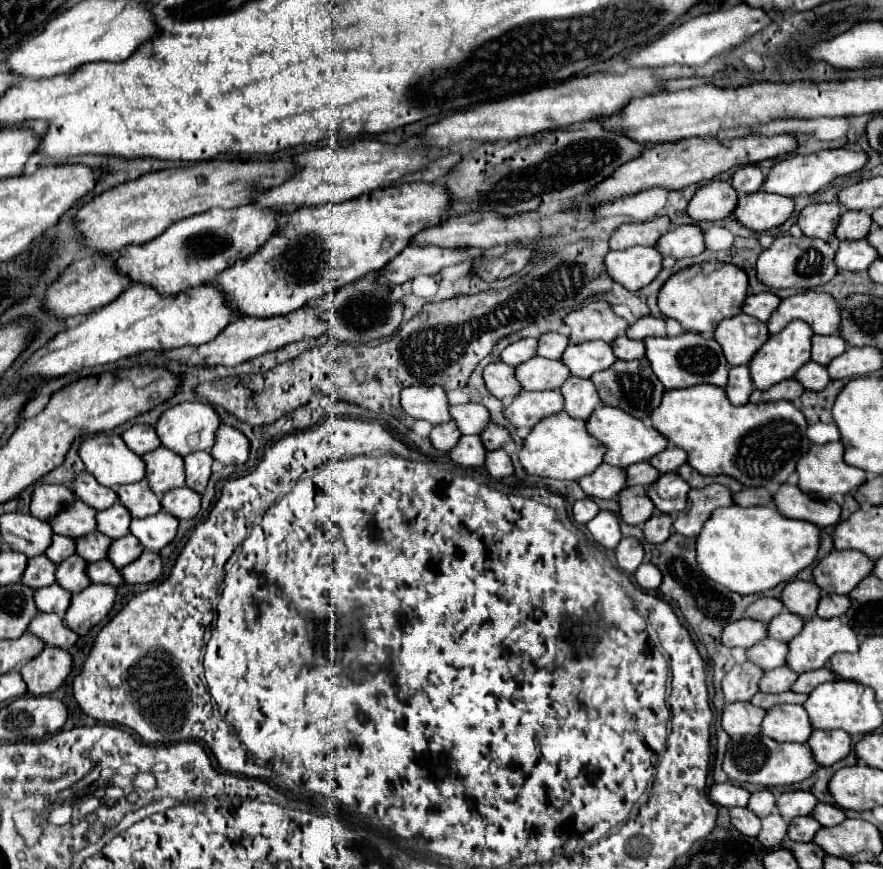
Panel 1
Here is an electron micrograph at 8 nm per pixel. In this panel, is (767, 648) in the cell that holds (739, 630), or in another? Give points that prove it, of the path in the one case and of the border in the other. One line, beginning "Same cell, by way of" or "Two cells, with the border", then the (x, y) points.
Two cells, with the border (747, 650), (751, 646), (754, 646), (756, 643), (762, 641), (762, 639), (766, 639), (766, 637), (768, 636)

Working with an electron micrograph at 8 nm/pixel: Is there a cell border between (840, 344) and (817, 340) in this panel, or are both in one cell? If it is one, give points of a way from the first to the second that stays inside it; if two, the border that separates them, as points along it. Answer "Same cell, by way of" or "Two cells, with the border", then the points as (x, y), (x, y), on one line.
Same cell, by way of (829, 341)

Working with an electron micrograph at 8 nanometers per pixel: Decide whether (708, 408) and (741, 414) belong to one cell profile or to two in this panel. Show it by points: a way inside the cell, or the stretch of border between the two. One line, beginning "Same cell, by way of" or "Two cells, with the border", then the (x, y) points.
Same cell, by way of (740, 422)

